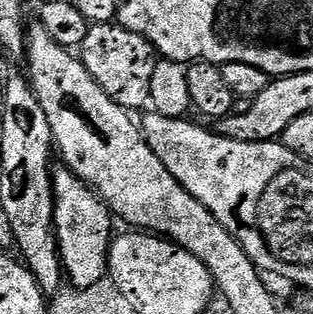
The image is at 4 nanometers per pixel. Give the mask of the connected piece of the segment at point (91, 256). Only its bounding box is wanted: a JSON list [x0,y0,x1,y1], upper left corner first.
[52,168,112,288]

